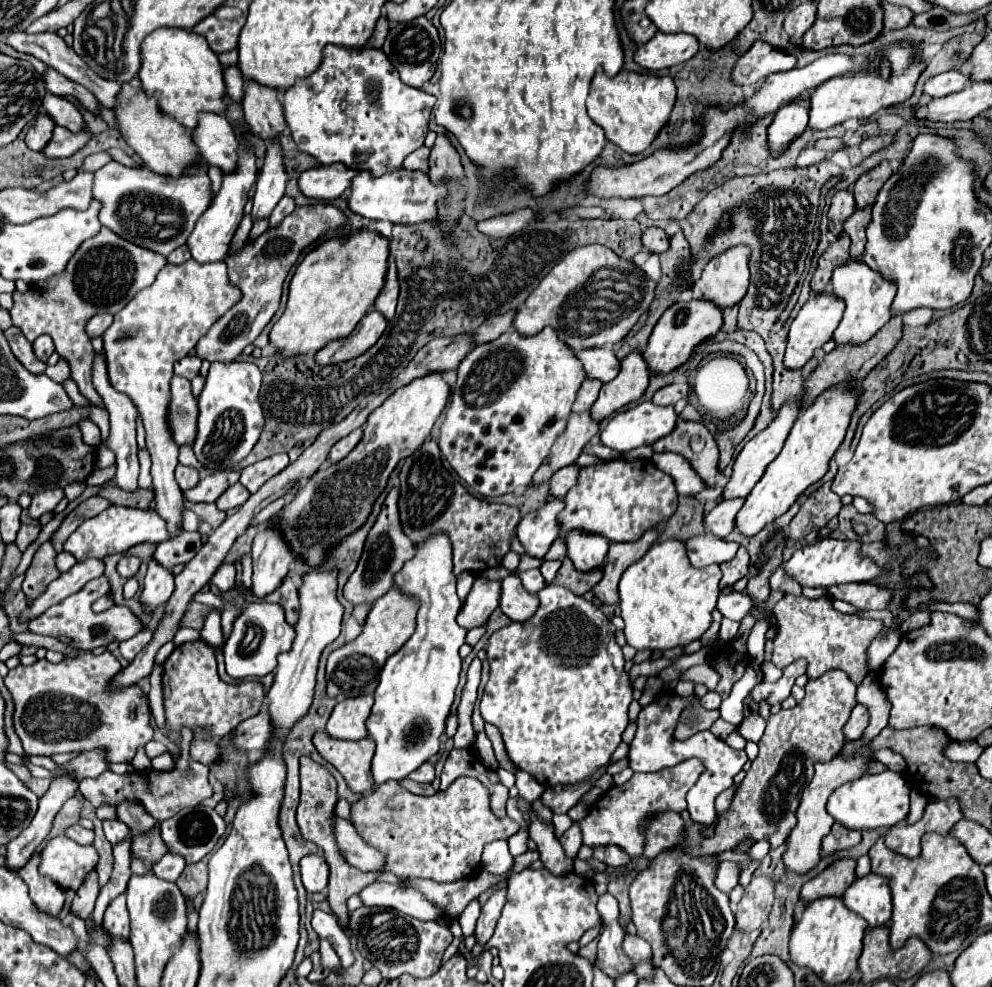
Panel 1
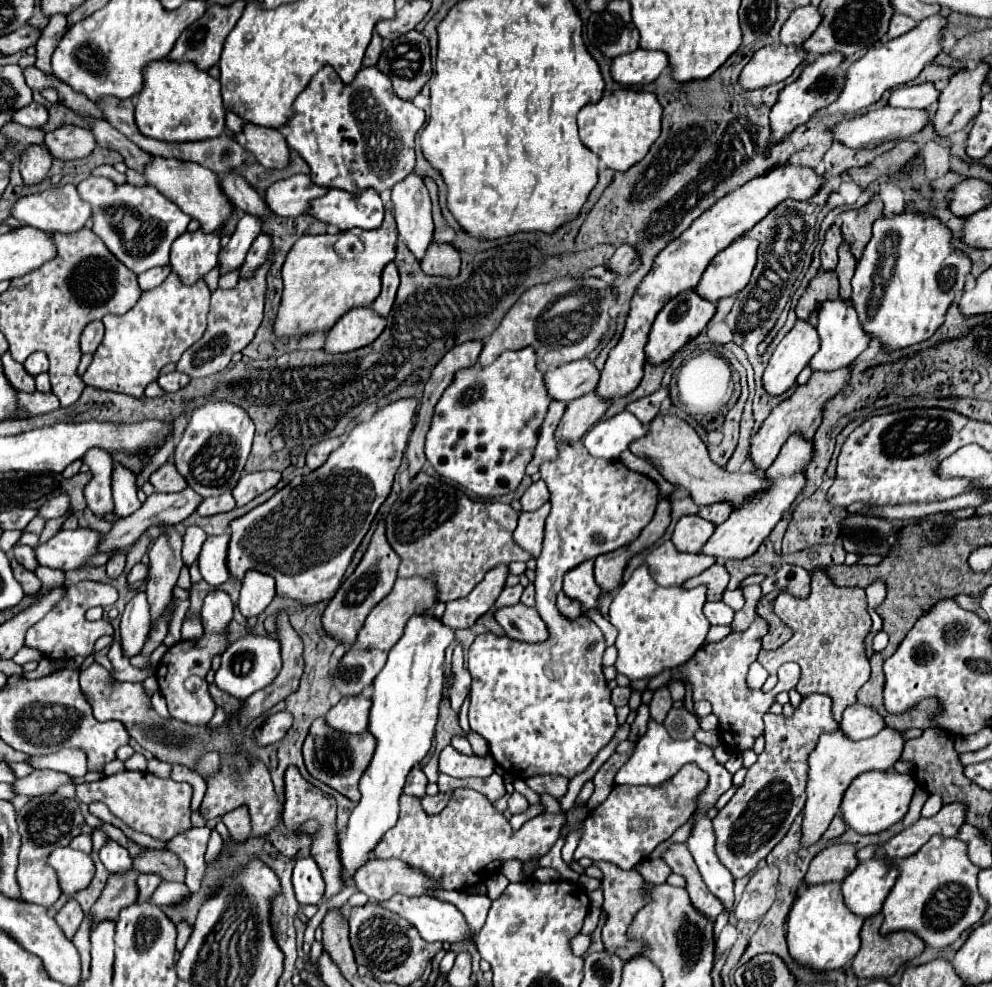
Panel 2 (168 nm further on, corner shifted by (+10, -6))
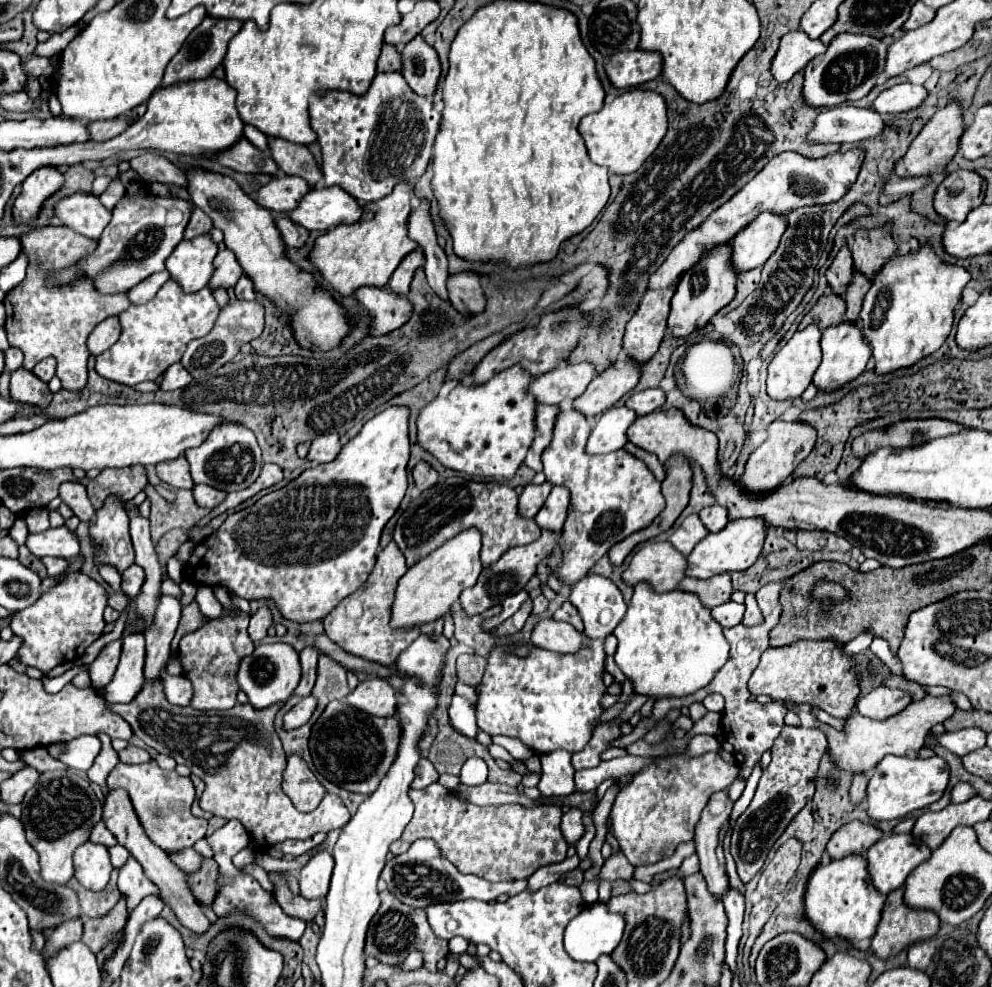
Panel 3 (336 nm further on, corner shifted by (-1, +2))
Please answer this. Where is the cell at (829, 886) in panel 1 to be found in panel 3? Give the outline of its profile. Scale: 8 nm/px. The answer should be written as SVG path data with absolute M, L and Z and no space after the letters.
M850 821L848 825L842 825L832 835L826 851L832 855L832 859L842 859L850 853L866 853L870 845L874 845L880 837L882 837L882 831L876 825Z

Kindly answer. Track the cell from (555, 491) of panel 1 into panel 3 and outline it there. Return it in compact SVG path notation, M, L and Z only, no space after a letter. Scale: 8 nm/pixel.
M546 481L542 485L526 485L520 495L520 501L518 501L518 515L534 519L536 513L540 511L540 507L544 505L550 489L552 489L552 485L548 485Z

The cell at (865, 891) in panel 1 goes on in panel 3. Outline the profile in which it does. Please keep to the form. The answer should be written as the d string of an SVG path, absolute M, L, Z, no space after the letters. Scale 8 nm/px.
M892 833L868 849L868 871L876 889L888 895L900 887L908 873L930 857L930 849L912 833Z

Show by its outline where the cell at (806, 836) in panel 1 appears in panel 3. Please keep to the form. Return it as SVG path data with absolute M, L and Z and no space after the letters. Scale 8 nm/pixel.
M940 695L940 697L924 697L922 701L912 701L906 709L882 721L874 721L862 717L860 713L854 713L846 719L846 731L836 731L826 723L816 723L816 727L820 727L826 733L832 761L836 763L836 767L852 773L858 771L868 773L884 759L884 755L906 755L910 751L918 751L924 745L926 735L932 731L932 727L950 719L954 711L956 703L952 701L952 697Z

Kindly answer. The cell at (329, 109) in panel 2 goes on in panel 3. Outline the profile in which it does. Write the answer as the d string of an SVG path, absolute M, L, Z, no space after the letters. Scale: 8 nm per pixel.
M378 73L364 97L336 91L312 97L310 125L322 147L324 185L342 187L346 193L356 197L358 203L370 203L390 195L398 181L416 179L426 171L432 157L432 143L440 131L440 119L442 115L434 109L432 101L416 95L404 81L402 73Z

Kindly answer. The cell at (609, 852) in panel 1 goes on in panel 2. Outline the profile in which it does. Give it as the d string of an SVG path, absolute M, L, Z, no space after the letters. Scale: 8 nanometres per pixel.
M595 861L593 865L597 865L603 873L603 893L605 893L605 903L603 903L603 909L607 913L607 923L603 927L603 943L605 943L605 949L611 951L611 953L617 953L623 957L623 961L635 957L641 953L641 949L633 949L633 945L627 943L627 937L625 937L625 929L629 927L629 921L633 919L633 913L645 905L645 897L641 897L641 893L637 893L637 889L641 889L641 885L645 883L643 877L631 869L631 871L623 871L619 869L617 865L613 863L607 863L607 861Z

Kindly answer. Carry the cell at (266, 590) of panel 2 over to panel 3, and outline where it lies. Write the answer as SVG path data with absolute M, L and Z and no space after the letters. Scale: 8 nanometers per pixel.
M266 607L258 609L258 613L250 617L250 627L248 627L250 639L252 639L254 643L262 641L262 639L268 635L270 625L272 625L272 615L270 615L270 611L268 611Z

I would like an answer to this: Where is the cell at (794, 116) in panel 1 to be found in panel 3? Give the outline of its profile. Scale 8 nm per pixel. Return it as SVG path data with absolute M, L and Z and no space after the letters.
M840 33L828 45L828 51L822 57L816 57L808 63L804 73L804 101L812 107L822 105L840 105L844 101L856 101L866 97L872 87L884 77L884 63L888 53L888 41L876 39L870 35Z

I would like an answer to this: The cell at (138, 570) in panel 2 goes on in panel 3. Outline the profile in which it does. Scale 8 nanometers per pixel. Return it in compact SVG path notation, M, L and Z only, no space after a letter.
M132 565L126 571L122 571L122 593L126 597L134 599L140 593L142 583L144 583L144 573L140 573L138 565Z

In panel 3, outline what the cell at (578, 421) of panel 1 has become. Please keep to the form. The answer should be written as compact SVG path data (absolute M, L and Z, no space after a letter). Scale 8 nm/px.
M626 357L624 367L612 365L590 381L586 391L574 399L574 409L580 409L588 419L604 413L638 385L640 373L640 365L636 365L632 357Z

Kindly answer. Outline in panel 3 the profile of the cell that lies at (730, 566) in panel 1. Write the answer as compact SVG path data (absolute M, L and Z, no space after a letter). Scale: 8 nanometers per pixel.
M720 575L720 577L710 577L710 579L690 579L684 577L678 585L678 591L686 591L686 593L694 593L700 597L702 605L706 609L712 609L716 605L722 605L726 601L730 601L730 593L732 593L732 583L730 583L730 575Z

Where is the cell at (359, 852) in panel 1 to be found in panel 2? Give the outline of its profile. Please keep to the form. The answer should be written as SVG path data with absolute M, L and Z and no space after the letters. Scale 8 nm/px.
M369 859L353 873L351 879L361 893L375 901L385 901L393 893L423 895L425 889L435 887L425 875L409 869L397 859Z

